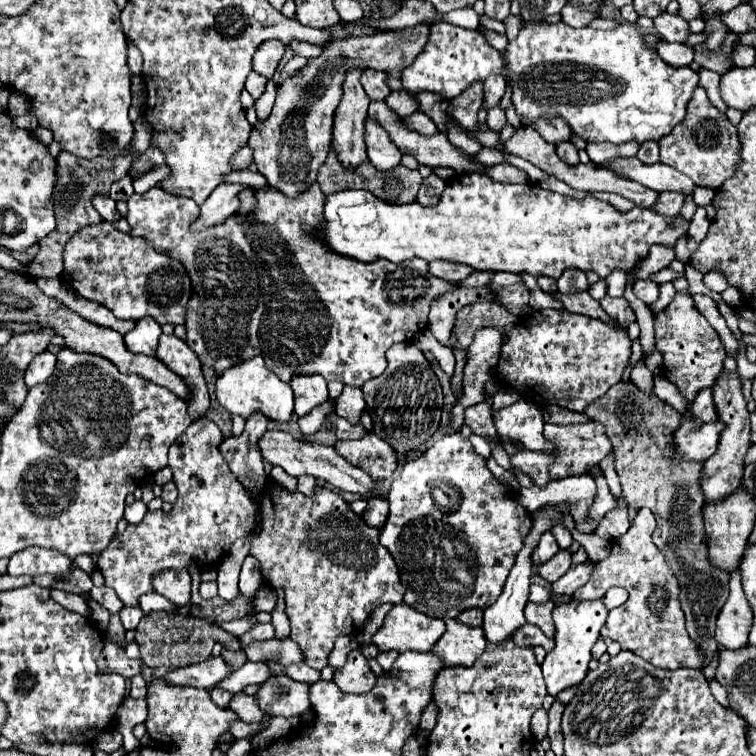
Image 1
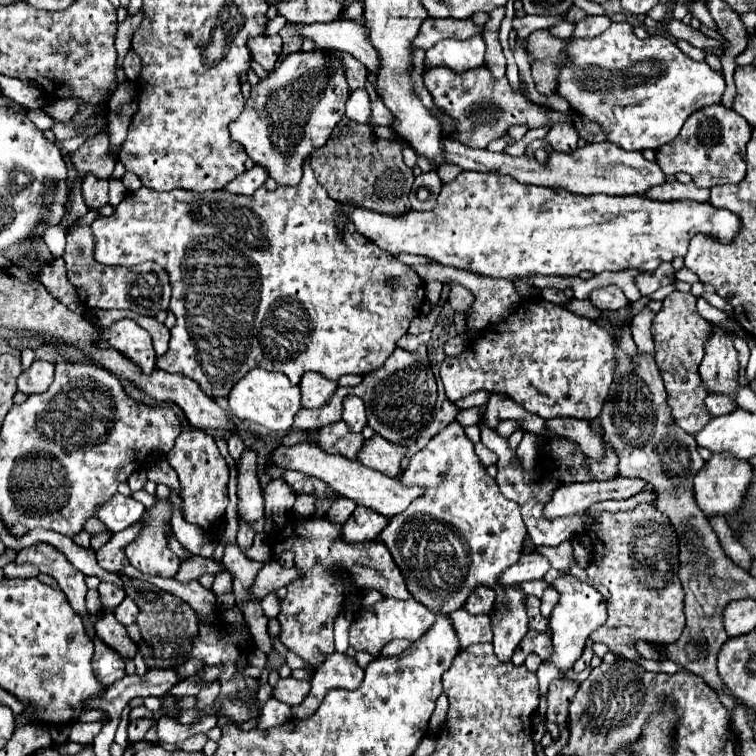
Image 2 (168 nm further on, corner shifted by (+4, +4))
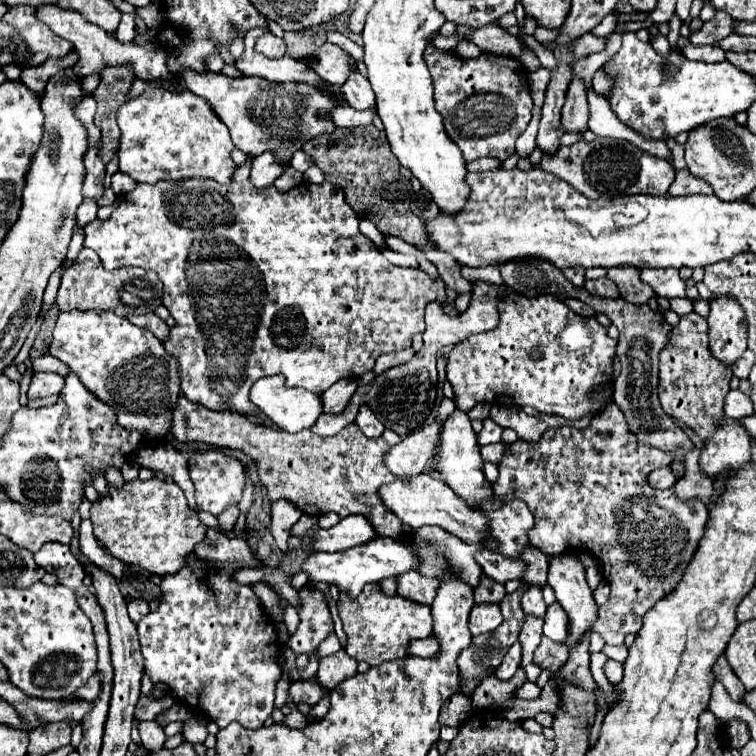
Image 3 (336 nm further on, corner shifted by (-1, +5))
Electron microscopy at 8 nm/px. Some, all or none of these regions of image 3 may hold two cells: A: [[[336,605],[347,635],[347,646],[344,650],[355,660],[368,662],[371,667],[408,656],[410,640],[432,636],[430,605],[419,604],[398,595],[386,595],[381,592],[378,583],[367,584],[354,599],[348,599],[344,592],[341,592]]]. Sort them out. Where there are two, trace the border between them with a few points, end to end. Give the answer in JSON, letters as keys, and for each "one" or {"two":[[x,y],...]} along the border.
{"A":"one"}

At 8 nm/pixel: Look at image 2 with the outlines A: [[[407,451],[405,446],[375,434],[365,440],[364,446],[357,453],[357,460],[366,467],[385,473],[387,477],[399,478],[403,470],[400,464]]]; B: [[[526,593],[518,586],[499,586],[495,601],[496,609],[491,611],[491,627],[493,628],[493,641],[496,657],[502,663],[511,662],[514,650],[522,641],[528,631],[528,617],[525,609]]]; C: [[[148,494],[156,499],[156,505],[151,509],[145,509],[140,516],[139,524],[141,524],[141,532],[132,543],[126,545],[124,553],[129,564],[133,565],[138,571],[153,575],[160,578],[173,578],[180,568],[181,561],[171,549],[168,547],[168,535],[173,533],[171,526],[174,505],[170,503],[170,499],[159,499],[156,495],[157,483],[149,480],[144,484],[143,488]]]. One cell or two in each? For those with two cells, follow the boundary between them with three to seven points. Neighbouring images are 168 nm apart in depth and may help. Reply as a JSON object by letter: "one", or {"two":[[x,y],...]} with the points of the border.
{"A":"one","B":"one","C":"one"}

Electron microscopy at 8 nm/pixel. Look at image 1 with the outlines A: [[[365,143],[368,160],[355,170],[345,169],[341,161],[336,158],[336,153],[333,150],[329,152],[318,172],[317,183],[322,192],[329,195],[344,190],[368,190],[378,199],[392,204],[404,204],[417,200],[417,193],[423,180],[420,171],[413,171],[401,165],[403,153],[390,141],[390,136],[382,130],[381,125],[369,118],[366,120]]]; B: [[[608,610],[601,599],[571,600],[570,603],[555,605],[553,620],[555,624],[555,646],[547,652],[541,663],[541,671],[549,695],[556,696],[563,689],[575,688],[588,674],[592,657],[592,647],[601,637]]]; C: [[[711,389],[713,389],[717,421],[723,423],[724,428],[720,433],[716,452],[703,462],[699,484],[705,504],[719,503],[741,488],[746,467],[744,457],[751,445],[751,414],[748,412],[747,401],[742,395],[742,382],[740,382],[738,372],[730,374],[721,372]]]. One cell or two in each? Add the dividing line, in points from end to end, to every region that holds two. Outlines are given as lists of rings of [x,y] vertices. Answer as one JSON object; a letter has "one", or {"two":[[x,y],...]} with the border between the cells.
{"A":{"two":[[369,159],[376,168],[384,171],[400,164]]},"B":"one","C":"one"}

